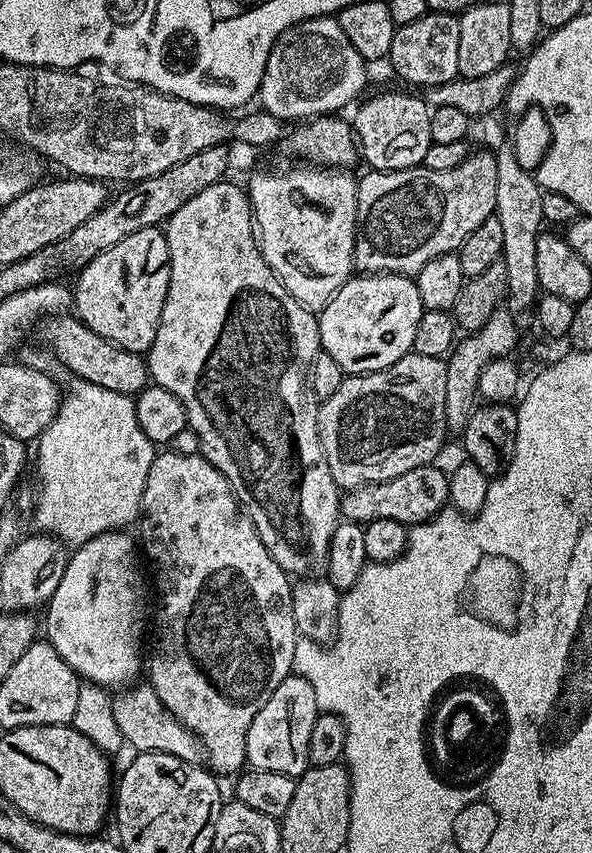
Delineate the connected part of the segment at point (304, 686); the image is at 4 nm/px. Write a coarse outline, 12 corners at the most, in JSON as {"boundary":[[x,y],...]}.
{"boundary":[[304,676],[278,682],[246,734],[252,768],[298,778],[320,712]]}

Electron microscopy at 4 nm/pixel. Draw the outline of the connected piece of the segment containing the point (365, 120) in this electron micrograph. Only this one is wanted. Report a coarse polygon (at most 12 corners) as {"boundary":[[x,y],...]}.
{"boundary":[[380,92],[351,117],[372,170],[420,168],[432,112]]}

